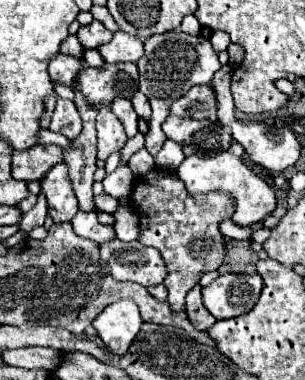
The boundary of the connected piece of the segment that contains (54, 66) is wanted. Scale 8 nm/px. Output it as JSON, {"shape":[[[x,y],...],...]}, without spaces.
{"shape":[[[53,55],[49,61],[49,77],[61,85],[71,85],[73,77],[77,75],[77,71],[81,69],[81,61],[77,57],[69,57],[69,55]]]}

